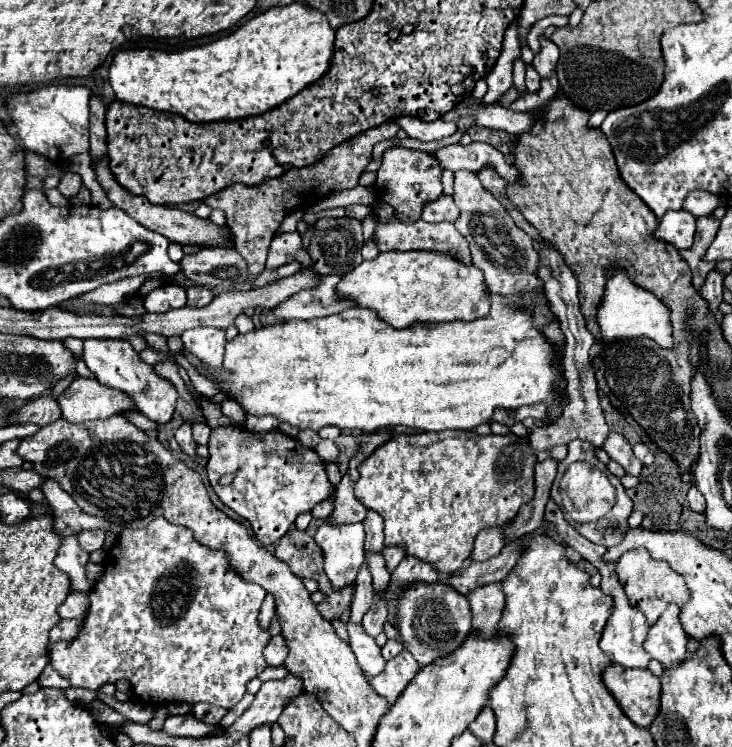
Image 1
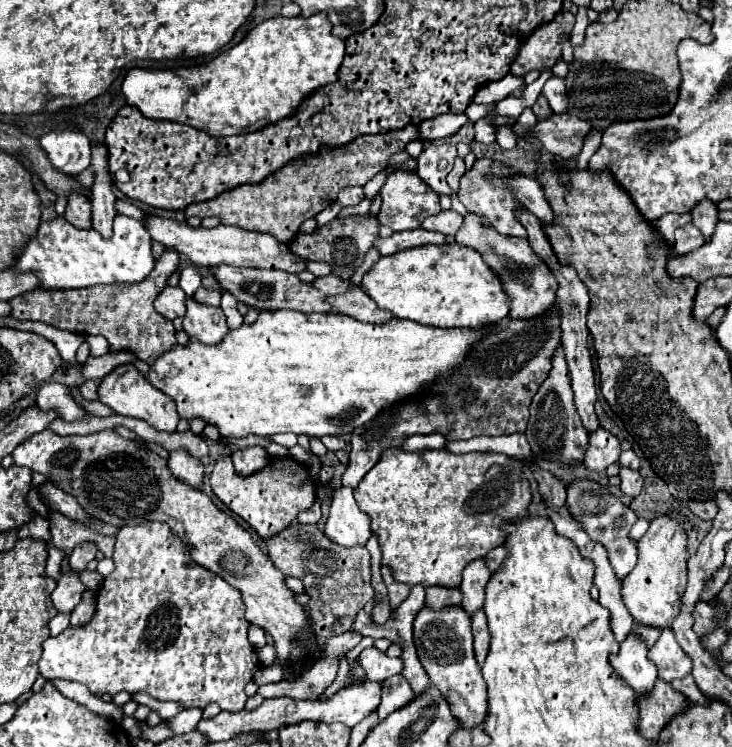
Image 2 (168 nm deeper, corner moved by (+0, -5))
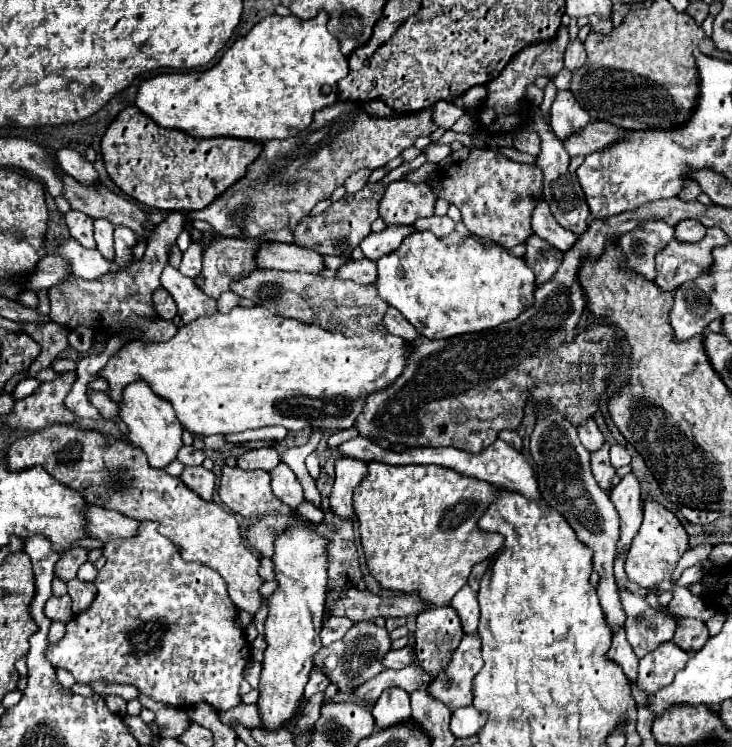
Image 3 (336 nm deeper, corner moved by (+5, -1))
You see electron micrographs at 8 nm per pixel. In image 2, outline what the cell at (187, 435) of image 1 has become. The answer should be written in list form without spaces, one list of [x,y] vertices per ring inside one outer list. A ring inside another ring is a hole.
[[[174,451],[170,453],[170,459],[168,459],[168,467],[170,467],[170,473],[188,483],[190,487],[196,487],[200,489],[202,487],[202,479],[204,479],[204,465],[200,459],[194,459],[190,455],[186,455],[184,451]]]

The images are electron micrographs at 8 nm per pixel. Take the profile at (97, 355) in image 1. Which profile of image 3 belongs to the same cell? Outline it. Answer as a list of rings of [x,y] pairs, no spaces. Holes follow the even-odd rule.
[[[145,381],[129,383],[123,389],[121,401],[119,401],[119,417],[129,427],[129,443],[143,449],[143,453],[149,459],[149,465],[153,465],[157,469],[163,469],[165,465],[169,465],[177,457],[177,451],[183,445],[183,441],[181,441],[183,427],[177,421],[169,401],[157,397]]]

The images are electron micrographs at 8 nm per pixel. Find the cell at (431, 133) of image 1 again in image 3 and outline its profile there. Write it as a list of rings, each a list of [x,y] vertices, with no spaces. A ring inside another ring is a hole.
[[[439,101],[435,107],[433,107],[433,123],[437,127],[443,127],[443,129],[451,129],[451,125],[463,115],[465,111],[461,107],[457,107],[455,103],[447,103],[447,101]]]

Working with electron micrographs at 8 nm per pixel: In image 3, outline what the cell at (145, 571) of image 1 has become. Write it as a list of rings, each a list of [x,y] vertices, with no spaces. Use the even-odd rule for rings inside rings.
[[[141,521],[137,527],[137,535],[127,537],[127,539],[117,539],[117,541],[109,541],[103,547],[103,555],[107,557],[105,567],[99,571],[97,579],[95,579],[95,587],[97,587],[97,597],[91,603],[91,607],[83,613],[79,613],[75,619],[71,619],[67,623],[67,631],[63,635],[63,639],[59,643],[49,643],[45,649],[45,657],[47,661],[55,667],[55,669],[67,669],[77,683],[83,685],[93,685],[97,681],[105,681],[105,683],[125,683],[125,685],[135,685],[143,695],[151,697],[153,701],[165,703],[165,705],[173,705],[179,709],[187,709],[199,701],[205,701],[209,705],[213,705],[217,711],[225,711],[231,709],[235,705],[241,703],[241,695],[239,695],[239,683],[243,681],[243,673],[245,667],[251,661],[251,645],[245,639],[243,629],[239,627],[237,619],[239,619],[239,609],[233,605],[233,601],[227,595],[227,587],[225,581],[221,579],[221,575],[201,563],[187,563],[181,559],[177,547],[163,537],[157,531],[159,523],[157,521]]]

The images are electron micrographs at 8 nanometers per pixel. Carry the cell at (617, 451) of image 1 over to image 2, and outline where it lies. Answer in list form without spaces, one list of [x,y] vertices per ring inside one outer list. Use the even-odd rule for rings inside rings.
[[[622,467],[622,469],[620,469],[620,479],[622,479],[620,491],[622,491],[626,497],[634,499],[634,497],[640,495],[640,491],[642,491],[642,477],[640,477],[638,471],[632,471],[632,469]]]

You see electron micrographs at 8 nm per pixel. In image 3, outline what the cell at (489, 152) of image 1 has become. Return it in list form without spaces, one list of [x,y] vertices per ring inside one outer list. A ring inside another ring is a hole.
[[[537,197],[535,201],[537,203],[535,203],[535,211],[533,211],[533,233],[543,237],[545,241],[549,241],[551,245],[557,245],[559,251],[569,249],[577,241],[577,235],[567,231],[565,227],[561,227],[555,221],[555,217],[551,215],[549,203],[543,197]]]

